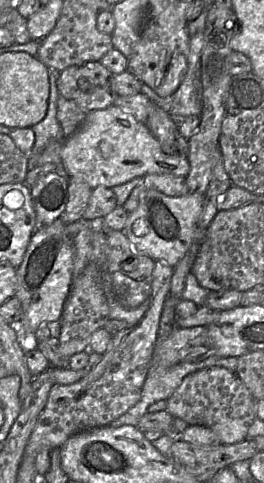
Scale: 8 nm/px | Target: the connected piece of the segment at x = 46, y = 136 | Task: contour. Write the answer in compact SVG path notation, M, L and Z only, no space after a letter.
M50 75L50 95L48 99L48 108L45 117L33 125L31 129L35 134L35 142L32 148L33 152L41 152L51 141L64 141L62 128L57 120L57 100L59 96L57 88L57 78Z

